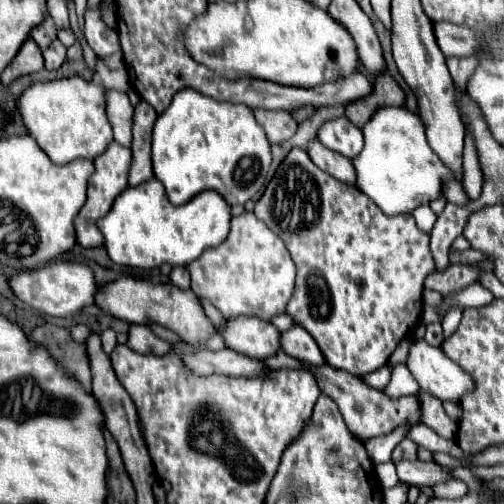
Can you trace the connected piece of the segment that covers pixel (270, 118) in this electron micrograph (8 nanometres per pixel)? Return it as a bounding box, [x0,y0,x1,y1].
[252,109,298,143]

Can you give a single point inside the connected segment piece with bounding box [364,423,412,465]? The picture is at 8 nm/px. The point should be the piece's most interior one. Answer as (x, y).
(380, 448)

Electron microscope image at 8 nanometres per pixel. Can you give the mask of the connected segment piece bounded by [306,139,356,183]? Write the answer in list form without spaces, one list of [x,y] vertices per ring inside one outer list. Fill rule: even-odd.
[[[312,139],[308,141],[306,153],[310,155],[310,159],[328,175],[332,175],[334,179],[340,179],[342,183],[356,183],[354,175],[352,175],[352,163],[350,159],[346,159],[344,155],[324,147],[320,141]]]

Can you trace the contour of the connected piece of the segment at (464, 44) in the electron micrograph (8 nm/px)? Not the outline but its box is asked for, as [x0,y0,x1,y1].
[434,21,484,57]

